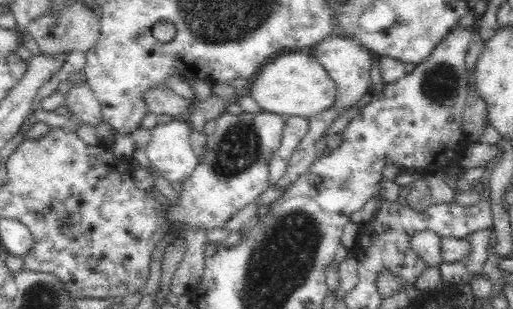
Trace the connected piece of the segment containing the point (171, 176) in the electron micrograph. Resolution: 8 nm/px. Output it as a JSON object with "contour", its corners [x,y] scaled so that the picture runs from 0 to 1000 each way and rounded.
{"contour":[[[339,382],[292,421],[294,443],[285,476],[290,531],[308,570],[333,595],[365,583],[384,537],[372,424],[368,398],[357,382]]]}

